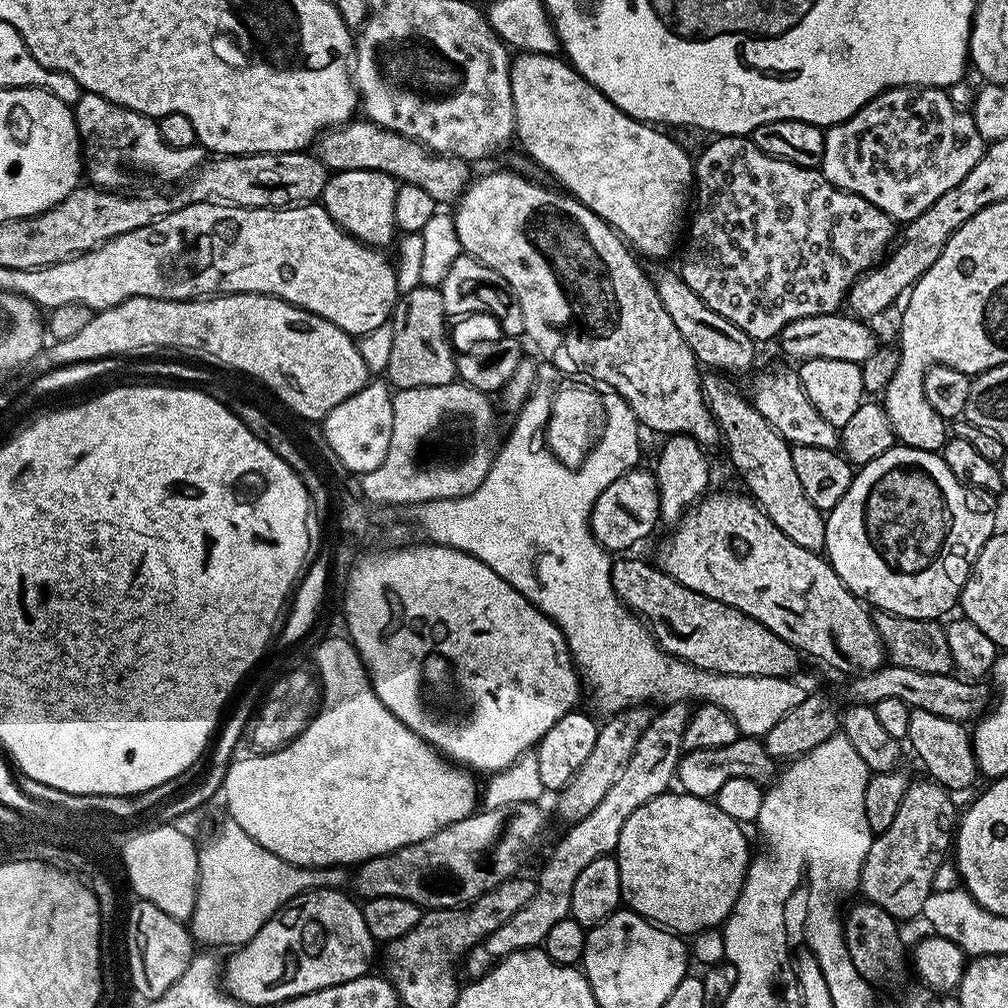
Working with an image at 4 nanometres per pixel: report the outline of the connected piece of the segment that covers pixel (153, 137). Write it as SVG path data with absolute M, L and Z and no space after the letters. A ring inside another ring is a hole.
M84 92L74 105L74 111L80 135L82 168L95 187L148 190L153 186L176 186L187 181L205 163L205 149L199 146L175 148L162 142L160 125L153 117L118 106L93 92Z

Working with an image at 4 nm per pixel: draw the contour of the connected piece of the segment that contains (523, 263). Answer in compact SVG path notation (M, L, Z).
M511 170L492 172L489 176L482 177L481 180L473 179L455 205L456 210L454 208L458 241L461 243L463 251L476 260L480 260L486 266L490 266L512 288L512 293L516 295L517 302L522 306L524 336L527 339L532 339L533 346L559 371L572 374L580 370L576 368L584 367L588 371L585 373L591 379L609 384L628 403L630 410L634 410L637 421L647 431L649 428L652 432L693 436L698 443L705 446L711 446L715 440L717 443L721 439L720 427L716 424L716 417L708 409L707 400L704 399L701 365L698 363L696 355L690 350L690 346L686 346L682 334L678 334L678 329L674 327L674 321L670 319L670 314L666 314L666 306L662 306L662 298L658 298L649 273L640 269L639 262L641 263L641 261L634 255L633 249L625 243L615 228L609 226L602 218L598 218L598 214L590 211L585 204L580 204L563 191L551 192L550 189L535 184L536 182L535 179L521 176L519 172Z

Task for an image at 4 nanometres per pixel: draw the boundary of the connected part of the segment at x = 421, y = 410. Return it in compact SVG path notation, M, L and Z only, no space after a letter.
M453 382L446 386L426 386L425 388L401 388L392 397L394 410L394 424L390 437L390 448L386 453L386 458L376 470L370 470L369 473L360 476L363 499L371 502L373 500L376 506L391 506L394 504L414 505L431 500L445 500L446 498L458 498L478 490L486 478L494 459L494 444L492 448L492 406L488 402L489 397L476 388L471 388L463 382Z

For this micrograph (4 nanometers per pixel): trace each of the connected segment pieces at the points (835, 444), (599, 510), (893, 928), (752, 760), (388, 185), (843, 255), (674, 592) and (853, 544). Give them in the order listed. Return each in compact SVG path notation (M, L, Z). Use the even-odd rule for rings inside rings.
M762 368L755 373L756 397L751 397L750 400L756 412L762 414L762 418L766 418L766 422L770 422L770 426L778 430L780 437L791 445L818 446L822 450L837 451L840 447L839 431L830 426L830 422L826 422L826 418L822 418L818 410L814 410L810 398L804 393L799 371L792 369L791 372L788 368Z
M643 467L631 468L626 474L614 478L592 507L592 513L588 519L588 529L593 538L600 543L610 554L624 554L627 548L640 544L652 531L660 519L660 495L656 485L655 475L651 471L643 472Z
M859 902L849 910L848 916L843 917L844 922L844 941L846 950L850 950L850 962L854 962L854 970L863 978L865 984L877 986L876 984L896 984L904 976L904 967L909 967L910 960L904 956L904 940L900 937L901 925L882 906L874 906L867 902Z
M741 735L730 746L718 746L710 750L697 748L685 751L680 757L680 764L676 767L676 780L679 787L692 796L714 798L722 785L730 778L750 778L761 786L768 786L777 779L778 764L772 755L764 749L763 739L754 736Z
M346 170L332 172L329 175L322 203L325 210L334 218L334 222L344 232L350 233L361 244L370 244L374 248L383 249L397 239L398 229L394 222L394 198L397 181L385 172L374 170Z
M716 136L713 144L704 148L704 153L694 160L694 204L696 200L696 213L692 216L692 225L688 228L688 245L684 248L684 261L678 265L680 277L714 310L714 314L722 314L738 330L742 330L750 339L763 342L763 340L775 341L783 328L788 323L798 319L814 318L816 315L830 315L839 313L842 305L848 299L850 291L864 273L877 267L883 261L886 253L893 247L898 236L898 228L892 217L888 216L878 206L866 202L853 192L843 192L841 188L835 188L824 177L820 168L803 168L789 160L779 160L770 154L766 154L746 136Z
M616 558L612 561L612 585L620 601L646 621L646 627L652 633L652 637L659 642L661 652L667 652L669 656L677 660L693 664L695 668L716 672L719 676L792 678L797 675L795 672L800 668L801 653L797 652L794 646L790 646L790 642L778 638L778 634L774 634L766 626L762 626L762 622L750 618L739 612L737 608L726 606L714 598L706 598L706 594L698 594L694 590L682 586L682 582L667 576L659 566L653 566L651 563L648 565L644 560L624 559L628 558Z
M897 443L896 447L886 450L886 454L882 454L882 458L874 458L874 462L859 465L858 471L850 482L850 490L846 490L846 494L842 494L842 502L838 502L838 506L834 506L831 512L827 513L826 542L824 543L826 559L838 574L838 578L842 578L845 586L854 595L867 601L873 609L915 620L940 620L949 615L947 612L951 608L957 607L960 591L963 590L964 583L968 581L972 566L976 563L982 546L986 546L992 533L997 531L996 500L997 497L991 492L984 492L981 488L969 488L968 485L963 484L952 473L950 466L946 466L943 455L927 452L921 448L908 448L905 444Z

